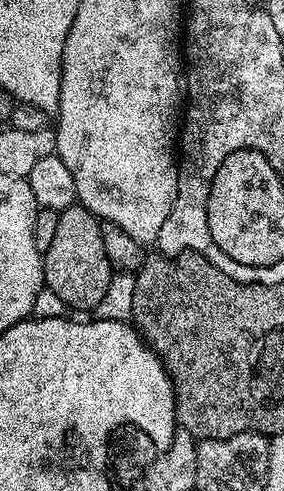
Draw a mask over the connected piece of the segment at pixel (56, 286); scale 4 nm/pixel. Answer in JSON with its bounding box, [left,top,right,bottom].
[43,204,114,311]

